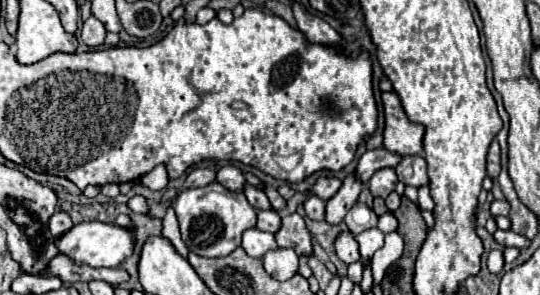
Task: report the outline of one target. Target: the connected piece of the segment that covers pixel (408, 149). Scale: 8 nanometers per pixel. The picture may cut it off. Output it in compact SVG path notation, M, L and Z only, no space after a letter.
M382 93L384 103L384 147L398 155L422 153L422 125L410 123L396 93Z

